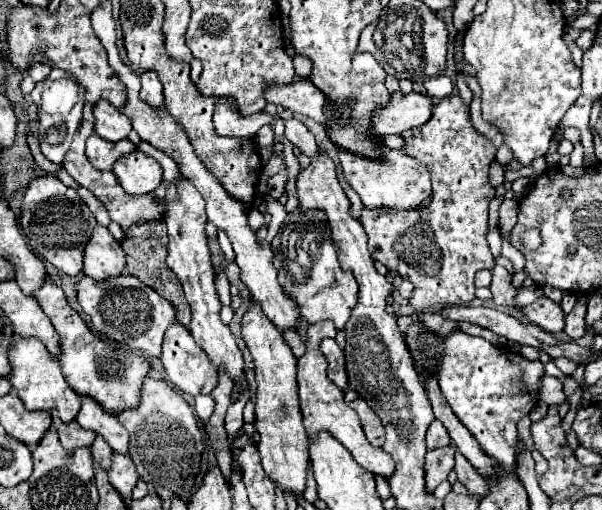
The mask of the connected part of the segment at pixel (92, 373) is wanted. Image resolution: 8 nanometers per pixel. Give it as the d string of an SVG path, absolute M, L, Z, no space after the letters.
M50 278L44 280L44 284L34 292L34 298L50 318L54 330L60 338L60 366L66 376L66 382L72 386L74 392L80 396L92 396L98 400L108 412L120 412L126 408L134 408L140 402L140 388L142 380L148 376L148 360L142 356L142 352L132 352L130 348L122 344L104 344L98 336L90 332L90 328L82 322L78 312L72 310L72 306L66 302L64 290L54 284Z

